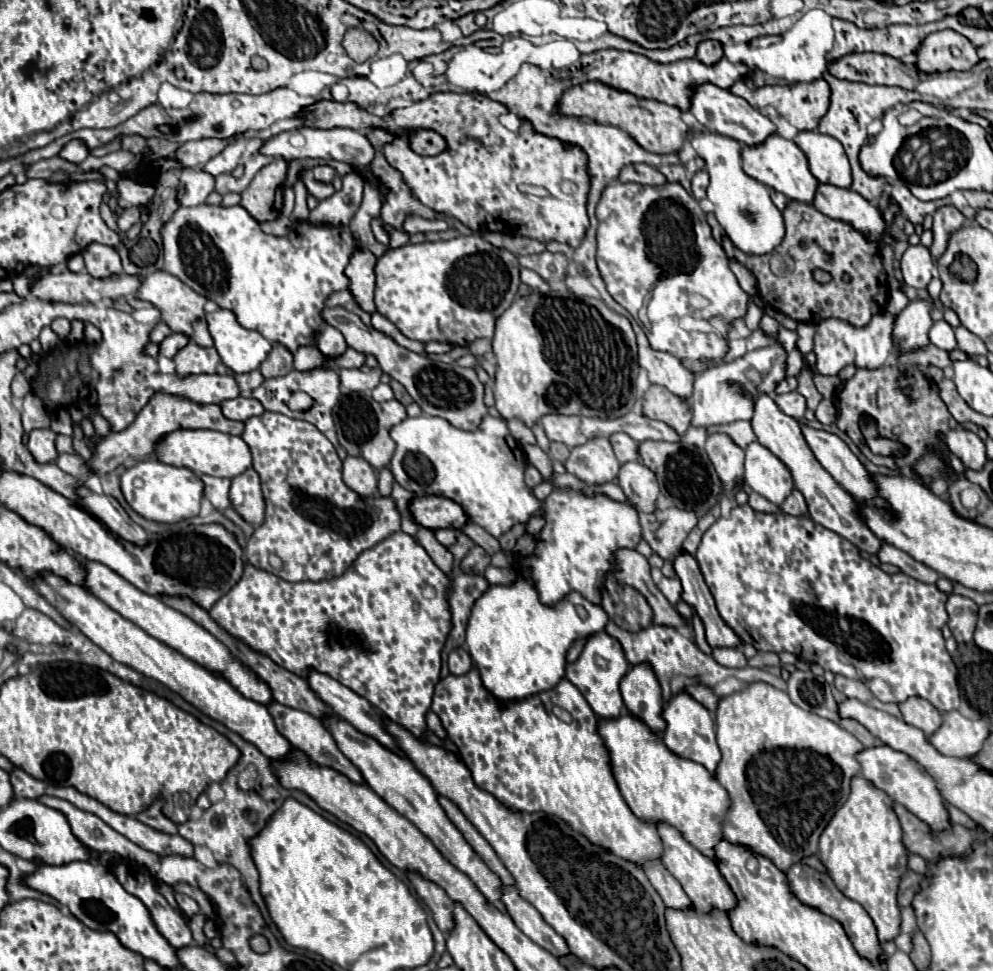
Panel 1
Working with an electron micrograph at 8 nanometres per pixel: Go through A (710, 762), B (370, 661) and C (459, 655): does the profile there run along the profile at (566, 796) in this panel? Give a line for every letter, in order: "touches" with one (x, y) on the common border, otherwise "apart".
A: apart
B: touches (433, 693)
C: touches (461, 674)

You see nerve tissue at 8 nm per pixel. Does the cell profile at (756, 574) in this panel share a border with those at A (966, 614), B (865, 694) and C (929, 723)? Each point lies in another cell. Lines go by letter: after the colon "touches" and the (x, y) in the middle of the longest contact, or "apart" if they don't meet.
A: touches (946, 610)
B: touches (857, 680)
C: touches (925, 700)

